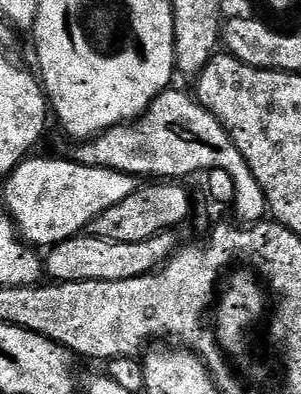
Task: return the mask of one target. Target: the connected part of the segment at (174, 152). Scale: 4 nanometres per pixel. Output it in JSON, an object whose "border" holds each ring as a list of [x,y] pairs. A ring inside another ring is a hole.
{"border":[[[170,87],[164,93],[160,93],[149,104],[149,110],[136,121],[130,121],[127,125],[116,125],[114,129],[107,130],[101,136],[78,144],[76,148],[75,157],[81,164],[97,165],[101,169],[114,169],[120,173],[132,173],[138,179],[185,179],[181,177],[189,177],[192,173],[202,172],[201,174],[204,174],[210,169],[227,171],[227,175],[231,175],[231,179],[235,183],[237,192],[236,209],[238,208],[237,217],[239,219],[237,221],[250,227],[257,222],[265,221],[269,213],[269,204],[263,195],[263,187],[259,187],[259,179],[255,179],[255,175],[251,175],[251,167],[247,167],[243,155],[239,155],[239,147],[235,147],[235,143],[231,143],[231,139],[219,123],[219,119],[215,119],[215,115],[211,115],[211,111],[202,107],[190,94],[188,97],[187,94],[180,93],[176,87]]]}

